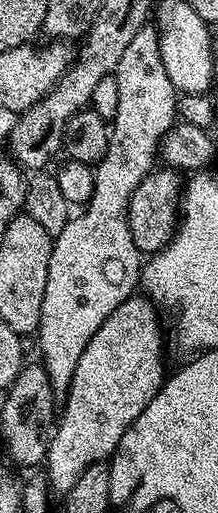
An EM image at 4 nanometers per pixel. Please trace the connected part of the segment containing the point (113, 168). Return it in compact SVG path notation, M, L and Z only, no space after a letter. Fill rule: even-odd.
M147 23L140 31L136 31L112 75L116 79L116 91L120 91L120 100L116 103L116 115L110 125L108 151L93 166L94 190L81 210L83 213L79 217L78 214L71 216L64 231L54 238L52 259L48 263L48 287L44 287L44 307L36 334L38 345L42 348L41 364L46 366L48 379L58 395L65 395L70 389L76 363L80 363L84 347L88 347L92 335L100 331L104 319L108 319L108 315L112 315L120 303L135 296L139 288L144 254L136 247L136 243L132 243L132 231L128 227L128 203L132 199L132 191L136 191L136 187L140 187L142 180L155 168L162 140L179 116L180 97L172 79L168 79L168 71L164 71L158 30L153 24Z

